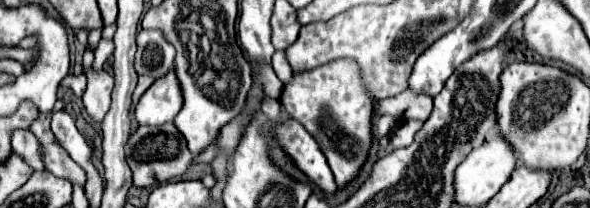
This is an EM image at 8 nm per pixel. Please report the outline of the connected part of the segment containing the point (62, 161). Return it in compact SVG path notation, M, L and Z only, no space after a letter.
M57 100L54 109L50 113L40 113L38 119L30 125L30 131L36 135L40 149L42 149L42 161L46 171L54 173L56 177L68 179L74 185L84 185L86 183L86 171L70 159L70 155L56 143L52 131L50 131L50 117L54 111L64 108L62 100Z

